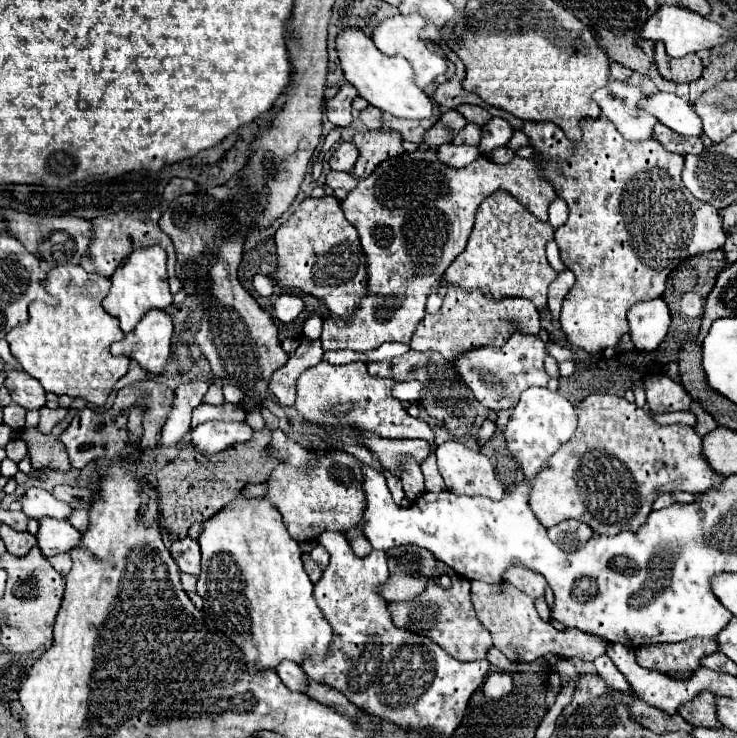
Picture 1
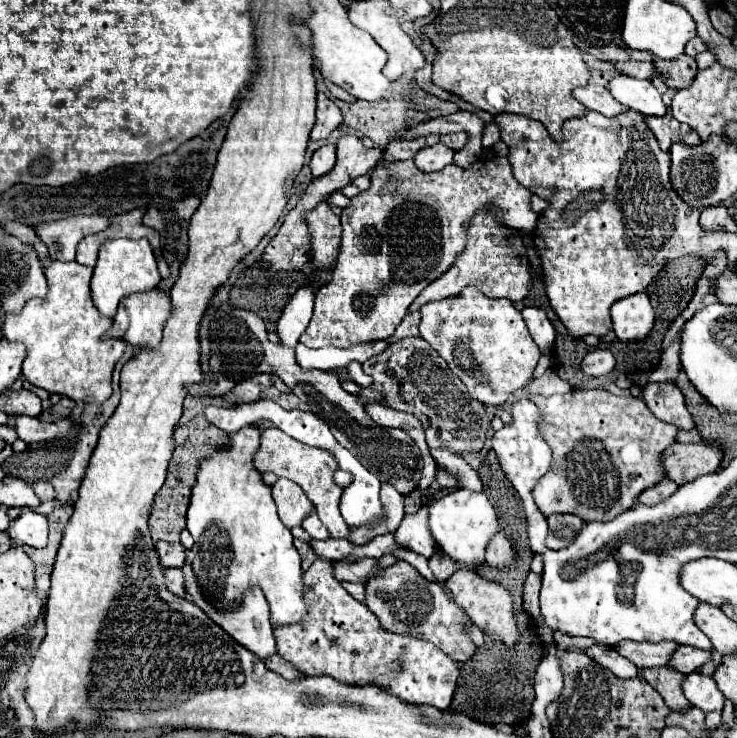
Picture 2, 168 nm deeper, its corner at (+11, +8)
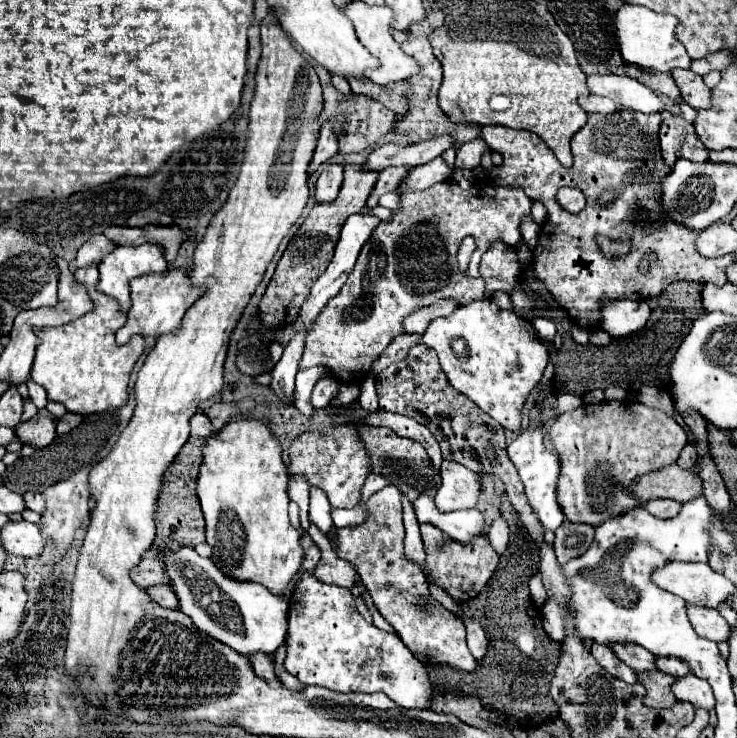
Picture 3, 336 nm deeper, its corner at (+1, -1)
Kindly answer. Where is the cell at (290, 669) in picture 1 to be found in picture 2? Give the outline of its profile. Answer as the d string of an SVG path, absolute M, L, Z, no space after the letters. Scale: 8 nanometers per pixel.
M186 561L186 565L182 567L182 571L184 571L184 577L186 577L186 591L192 595L192 601L194 601L200 609L204 609L204 611L208 613L208 617L210 617L212 621L216 621L228 635L232 635L242 647L250 649L250 651L252 651L254 655L258 655L260 659L268 659L268 657L276 655L276 641L274 641L274 635L272 635L268 603L266 603L266 599L264 599L264 593L262 593L258 587L252 587L252 589L244 595L242 605L240 605L234 613L222 615L222 613L218 613L208 601L204 601L204 595L200 593L200 587L198 587L198 583L196 583L196 577L194 577L192 567L190 567L188 561Z

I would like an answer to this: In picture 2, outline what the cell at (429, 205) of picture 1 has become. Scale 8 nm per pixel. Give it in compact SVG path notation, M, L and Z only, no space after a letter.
M506 157L476 161L472 167L462 169L454 163L444 167L442 171L424 173L416 169L414 161L392 161L378 163L370 173L370 187L360 191L350 199L350 205L342 209L342 245L340 259L334 267L334 273L328 283L324 283L314 301L314 317L300 337L300 343L306 347L348 347L360 341L376 341L388 339L402 317L408 313L408 307L416 299L416 295L428 287L436 277L440 277L452 263L454 257L464 249L464 235L470 223L470 217L488 205L496 205L500 209L502 221L520 231L534 231L538 213L532 211L530 199L532 191L522 187L514 175L510 161Z

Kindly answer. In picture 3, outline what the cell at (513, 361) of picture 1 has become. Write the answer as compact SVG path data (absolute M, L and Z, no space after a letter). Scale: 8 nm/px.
M474 300L468 306L456 308L450 316L430 322L422 336L422 342L436 350L442 370L456 390L478 404L480 410L490 414L502 428L520 434L522 408L548 366L548 350L536 336L532 322L528 322L526 318L518 318L518 314L514 314L512 310L500 310L492 300Z

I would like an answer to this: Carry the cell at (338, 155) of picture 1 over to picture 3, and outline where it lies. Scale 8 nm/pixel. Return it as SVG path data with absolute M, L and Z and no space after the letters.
M328 164L316 182L316 202L318 204L330 204L338 196L338 190L342 186L342 166L340 164Z

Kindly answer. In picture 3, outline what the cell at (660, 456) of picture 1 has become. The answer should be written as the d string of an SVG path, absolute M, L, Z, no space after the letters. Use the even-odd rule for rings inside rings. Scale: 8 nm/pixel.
M640 402L580 406L574 412L560 414L548 428L548 438L560 456L558 504L570 522L590 526L600 526L604 520L640 506L640 502L628 494L628 486L646 472L674 464L688 444L682 426L672 416ZM594 414L598 416L590 418Z

